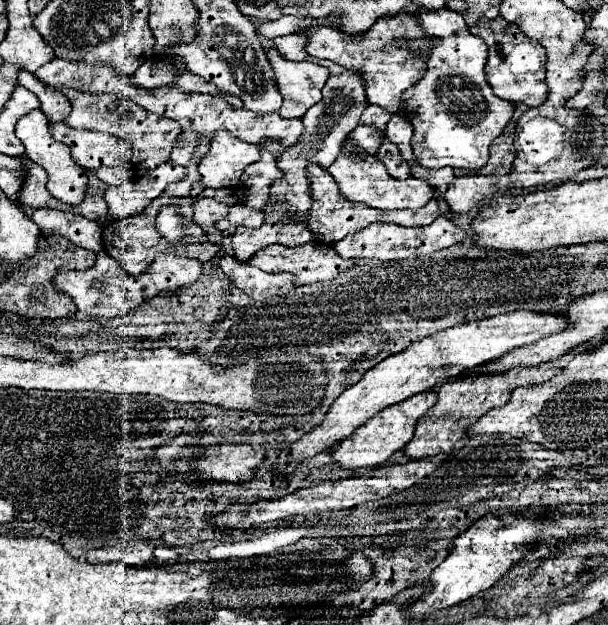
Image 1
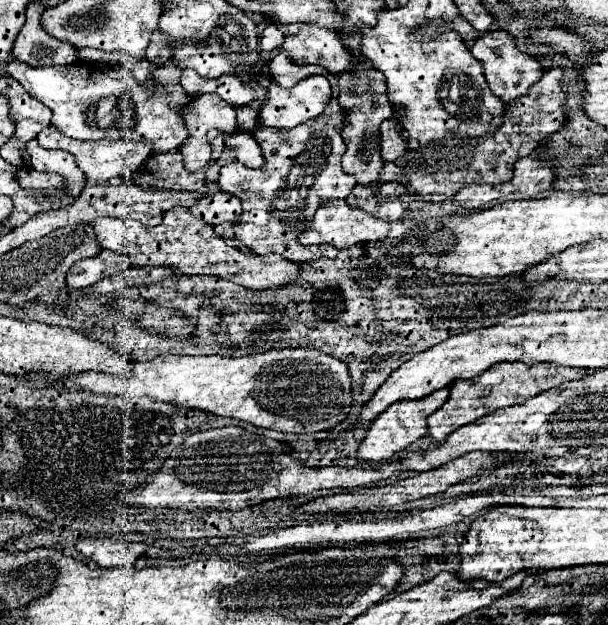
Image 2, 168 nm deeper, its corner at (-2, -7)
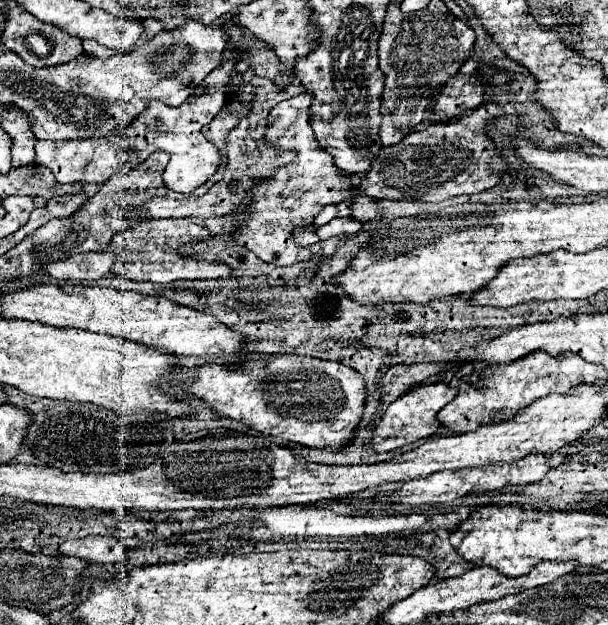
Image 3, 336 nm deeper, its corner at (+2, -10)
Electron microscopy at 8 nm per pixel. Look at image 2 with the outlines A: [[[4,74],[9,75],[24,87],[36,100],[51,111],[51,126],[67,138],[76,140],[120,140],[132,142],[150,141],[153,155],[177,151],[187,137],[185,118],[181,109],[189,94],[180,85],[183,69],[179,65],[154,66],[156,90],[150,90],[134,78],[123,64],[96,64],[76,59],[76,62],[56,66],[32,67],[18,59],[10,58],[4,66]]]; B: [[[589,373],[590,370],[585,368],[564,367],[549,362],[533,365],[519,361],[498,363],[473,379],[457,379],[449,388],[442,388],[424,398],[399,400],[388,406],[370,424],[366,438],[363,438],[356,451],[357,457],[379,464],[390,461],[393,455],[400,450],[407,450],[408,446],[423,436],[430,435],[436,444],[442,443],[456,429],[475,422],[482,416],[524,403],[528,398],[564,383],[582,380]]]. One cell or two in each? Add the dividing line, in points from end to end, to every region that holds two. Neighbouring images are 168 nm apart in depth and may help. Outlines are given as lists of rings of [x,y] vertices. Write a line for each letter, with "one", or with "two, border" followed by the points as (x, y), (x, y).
A: one
B: two, border (449, 388), (449, 395), (444, 403), (426, 419), (428, 434)

